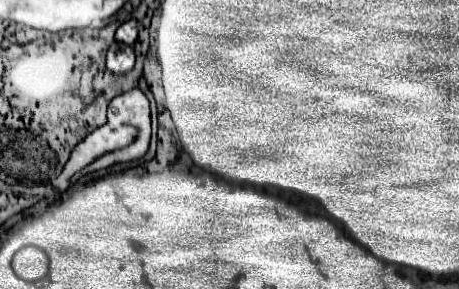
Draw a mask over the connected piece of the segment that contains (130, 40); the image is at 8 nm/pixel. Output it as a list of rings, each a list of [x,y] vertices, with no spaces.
[[[127,20],[125,24],[121,24],[121,26],[117,28],[115,40],[121,42],[121,44],[133,46],[135,40],[137,40],[137,22],[135,22],[135,20]]]

